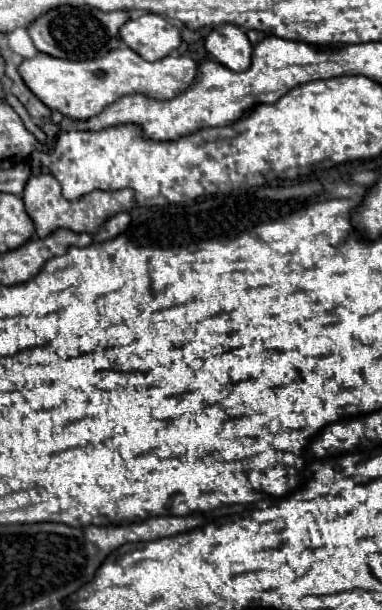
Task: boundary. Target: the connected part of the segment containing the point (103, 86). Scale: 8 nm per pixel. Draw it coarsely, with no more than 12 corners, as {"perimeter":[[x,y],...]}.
{"perimeter":[[128,46],[94,60],[38,52],[18,72],[50,110],[88,120],[126,94],[170,100],[194,82],[186,56]]}

